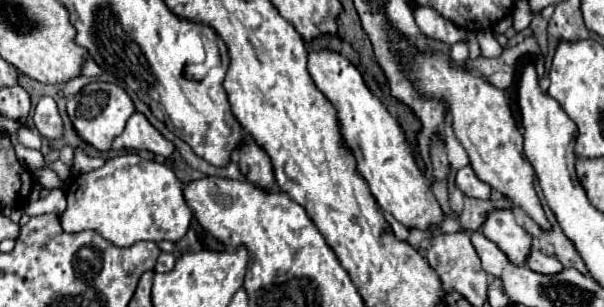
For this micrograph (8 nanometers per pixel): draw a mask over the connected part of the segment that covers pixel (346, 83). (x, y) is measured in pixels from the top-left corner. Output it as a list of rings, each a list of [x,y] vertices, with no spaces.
[[[321,49],[309,53],[307,69],[317,89],[335,107],[341,141],[345,149],[353,153],[357,161],[357,173],[367,181],[379,207],[391,213],[405,227],[425,229],[429,225],[441,225],[443,211],[413,159],[403,129],[399,127],[397,119],[383,107],[383,103],[367,89],[357,67],[341,53]]]

